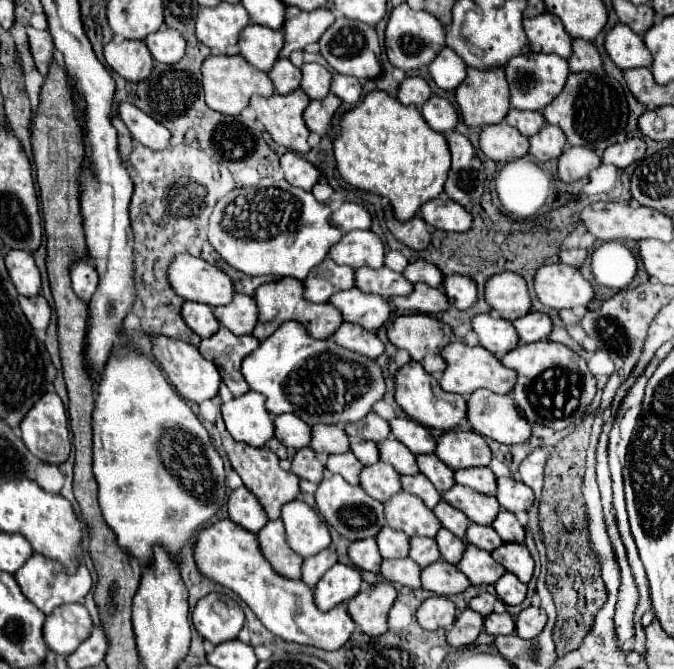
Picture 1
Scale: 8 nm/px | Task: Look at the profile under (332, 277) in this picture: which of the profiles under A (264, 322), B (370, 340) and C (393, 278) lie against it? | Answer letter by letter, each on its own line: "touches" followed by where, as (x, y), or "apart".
A: touches (310, 300)
B: apart
C: touches (353, 278)

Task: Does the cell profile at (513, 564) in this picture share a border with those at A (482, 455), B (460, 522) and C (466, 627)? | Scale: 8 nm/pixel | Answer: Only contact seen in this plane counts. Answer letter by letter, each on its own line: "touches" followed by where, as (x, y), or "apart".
A: apart
B: apart
C: apart

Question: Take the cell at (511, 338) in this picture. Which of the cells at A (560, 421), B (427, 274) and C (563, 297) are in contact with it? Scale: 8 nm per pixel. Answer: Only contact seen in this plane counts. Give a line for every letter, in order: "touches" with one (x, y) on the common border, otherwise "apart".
A: touches (509, 351)
B: apart
C: apart

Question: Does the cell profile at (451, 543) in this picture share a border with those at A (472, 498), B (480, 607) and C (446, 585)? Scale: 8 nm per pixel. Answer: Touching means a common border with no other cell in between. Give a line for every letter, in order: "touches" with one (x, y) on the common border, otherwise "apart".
A: apart
B: apart
C: touches (447, 561)

